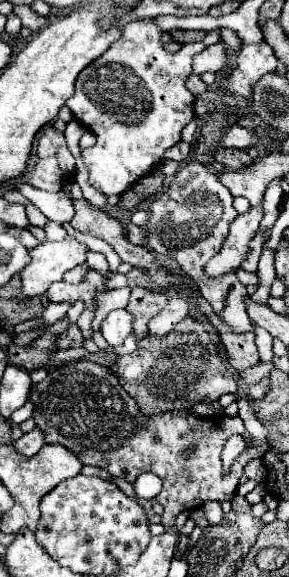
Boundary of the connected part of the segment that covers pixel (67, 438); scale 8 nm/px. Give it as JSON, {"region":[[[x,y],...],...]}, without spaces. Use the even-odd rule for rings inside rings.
{"region":[[[76,360],[50,370],[48,376],[32,388],[30,400],[34,402],[32,418],[44,432],[48,444],[62,444],[76,452],[84,464],[106,468],[112,476],[124,478],[130,484],[142,472],[160,476],[162,492],[156,500],[164,506],[162,524],[166,528],[174,526],[180,512],[194,510],[206,500],[230,500],[238,488],[242,468],[252,459],[262,459],[270,450],[267,441],[259,446],[251,445],[232,462],[228,474],[224,474],[220,456],[226,440],[236,434],[248,436],[238,414],[205,419],[188,412],[184,412],[184,416],[162,412],[150,418],[148,428],[138,426],[134,398],[120,386],[120,380],[110,368],[92,360]]]}

